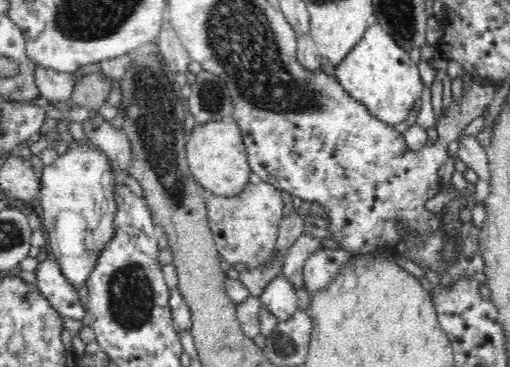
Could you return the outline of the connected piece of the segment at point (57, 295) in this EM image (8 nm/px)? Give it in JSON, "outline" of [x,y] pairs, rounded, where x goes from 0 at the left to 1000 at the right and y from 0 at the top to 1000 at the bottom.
{"outline":[[[80,700],[71,744],[73,787],[92,809],[100,834],[127,866],[143,866],[163,875],[171,861],[171,845],[159,826],[151,787],[135,774],[131,755],[120,744],[120,728],[112,711],[100,711]]]}

